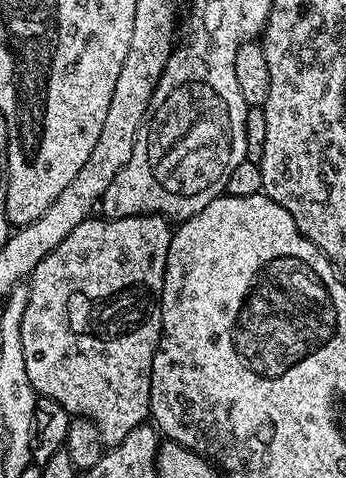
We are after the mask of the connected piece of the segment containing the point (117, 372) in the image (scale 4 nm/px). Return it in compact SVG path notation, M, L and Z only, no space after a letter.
M130 216L129 218L88 218L82 220L52 252L35 267L30 269L31 284L26 285L27 301L25 302L25 314L21 318L21 350L25 358L25 374L29 374L31 388L39 396L53 398L71 413L72 417L84 416L86 420L92 420L97 426L101 442L105 446L114 446L129 434L137 425L148 419L151 411L151 375L153 374L153 358L161 338L161 294L165 282L165 262L169 258L169 242L173 231L172 221L166 216Z

